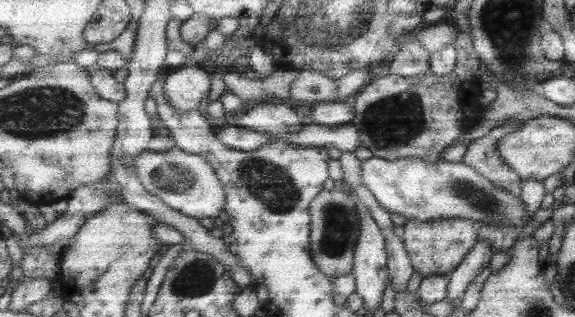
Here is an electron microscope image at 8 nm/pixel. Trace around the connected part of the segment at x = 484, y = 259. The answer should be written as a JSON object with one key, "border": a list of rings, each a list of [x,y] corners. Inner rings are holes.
{"border":[[[478,240],[475,246],[466,254],[466,257],[457,265],[457,268],[447,274],[447,296],[446,300],[461,298],[466,293],[467,287],[489,267],[493,250],[488,242]]]}

